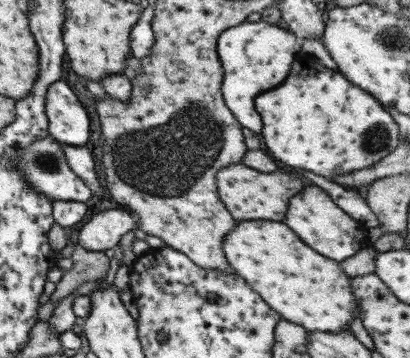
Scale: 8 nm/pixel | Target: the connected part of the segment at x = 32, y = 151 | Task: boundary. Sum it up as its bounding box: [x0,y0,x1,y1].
[18,134,93,202]

